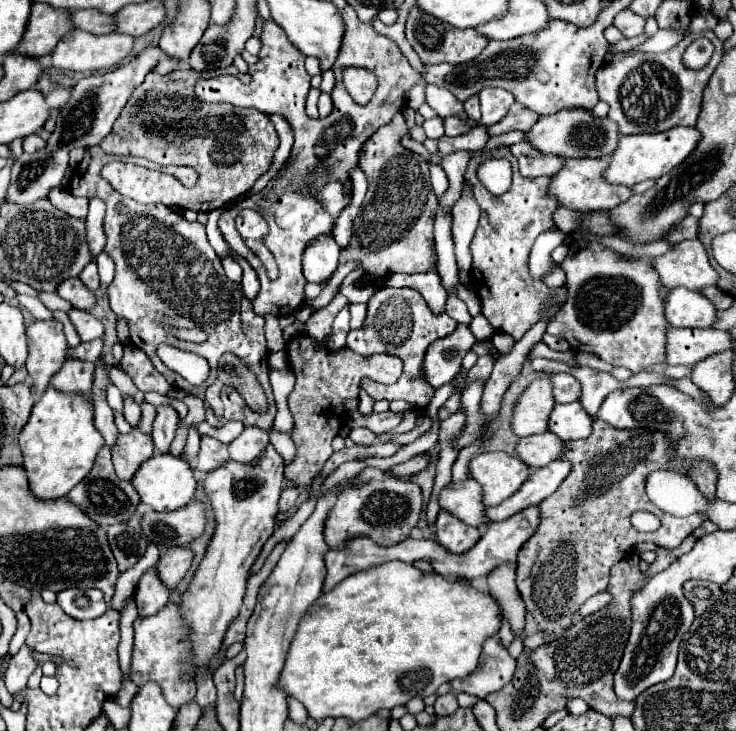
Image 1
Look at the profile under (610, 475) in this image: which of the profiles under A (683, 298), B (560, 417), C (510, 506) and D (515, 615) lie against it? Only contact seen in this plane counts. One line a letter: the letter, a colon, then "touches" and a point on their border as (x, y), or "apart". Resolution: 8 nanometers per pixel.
A: apart
B: touches (583, 437)
C: touches (562, 480)
D: touches (521, 598)

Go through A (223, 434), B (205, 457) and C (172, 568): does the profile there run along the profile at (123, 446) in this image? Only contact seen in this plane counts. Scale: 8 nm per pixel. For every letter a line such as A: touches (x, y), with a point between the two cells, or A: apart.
A: apart
B: apart
C: apart

